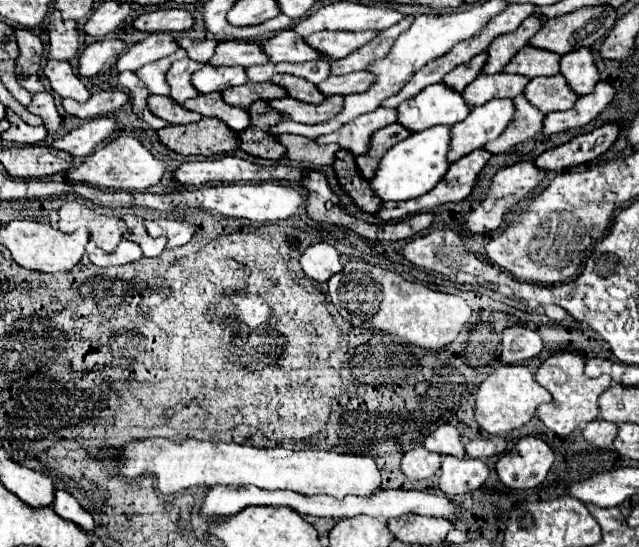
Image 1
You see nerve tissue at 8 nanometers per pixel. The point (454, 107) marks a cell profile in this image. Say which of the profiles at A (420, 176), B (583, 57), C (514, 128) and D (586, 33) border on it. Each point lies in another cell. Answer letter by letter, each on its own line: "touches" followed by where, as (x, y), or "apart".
A: touches (432, 126)
B: apart
C: apart
D: apart

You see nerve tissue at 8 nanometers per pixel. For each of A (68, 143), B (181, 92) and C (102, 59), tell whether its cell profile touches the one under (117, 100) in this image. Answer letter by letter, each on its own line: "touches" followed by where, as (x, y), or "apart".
A: touches (96, 117)
B: apart
C: apart

